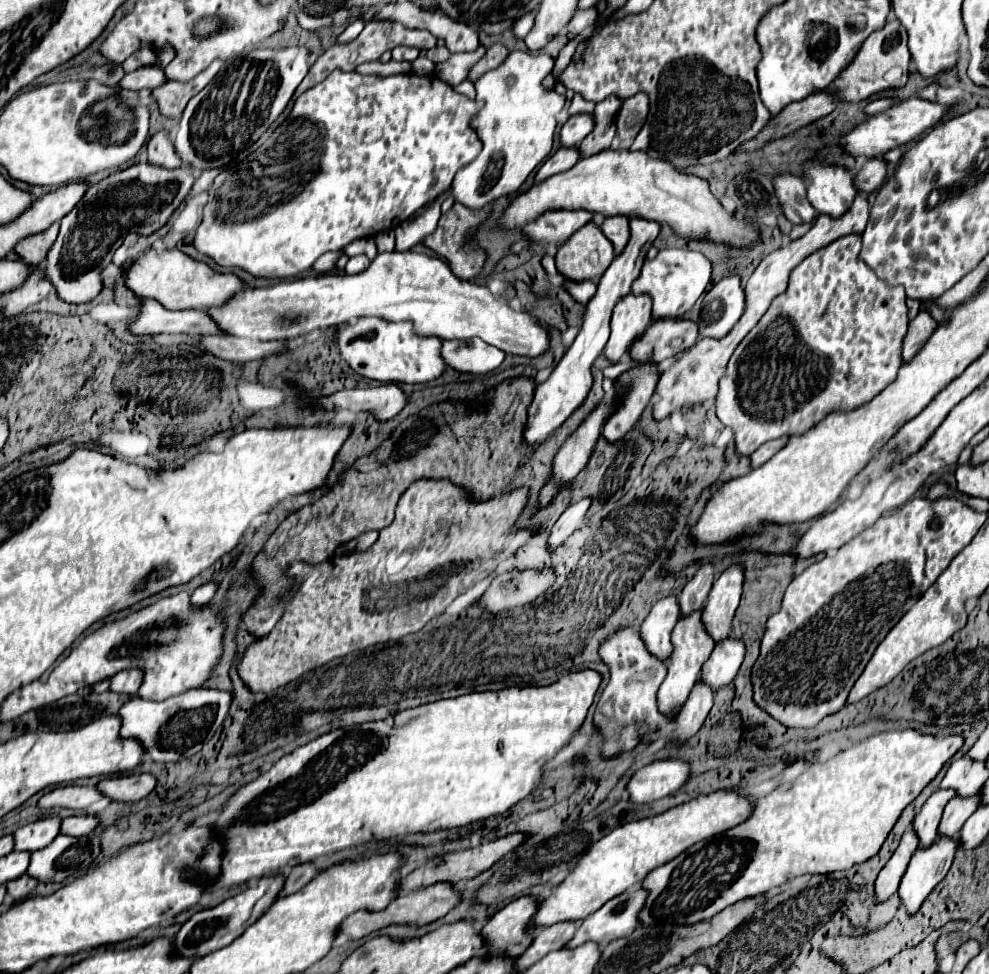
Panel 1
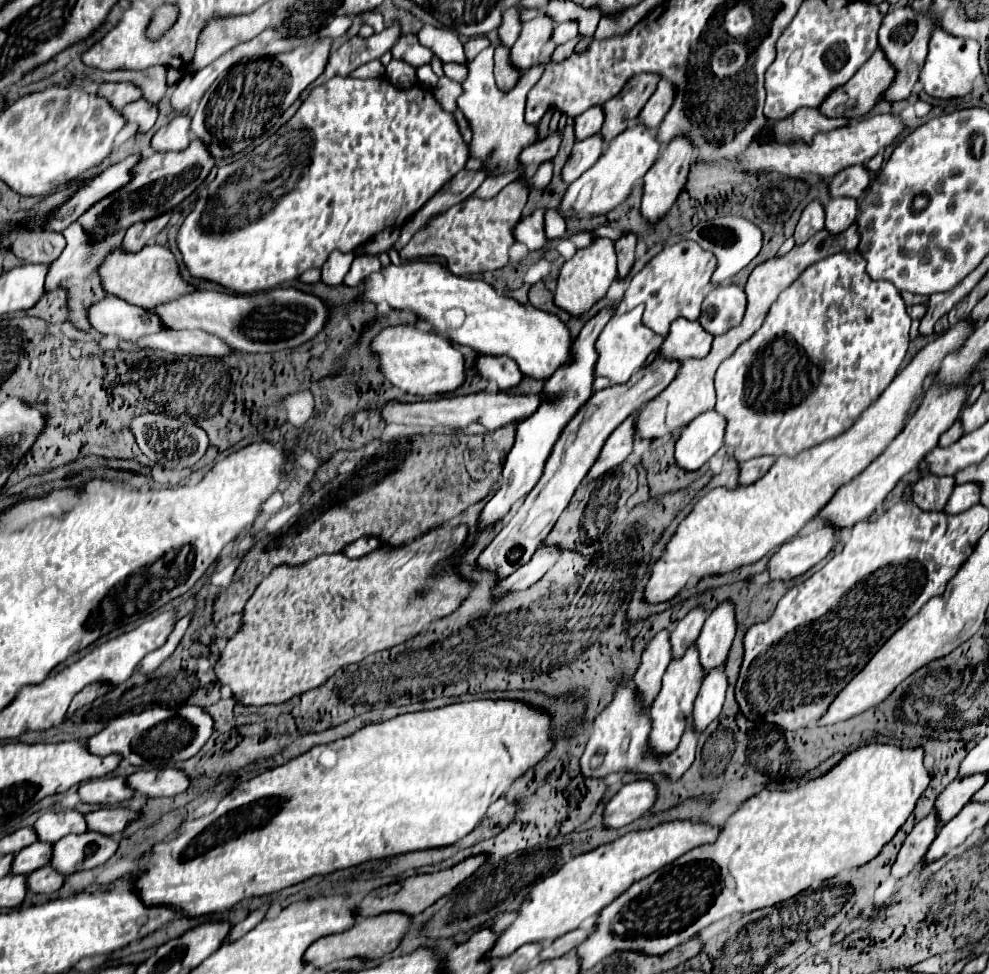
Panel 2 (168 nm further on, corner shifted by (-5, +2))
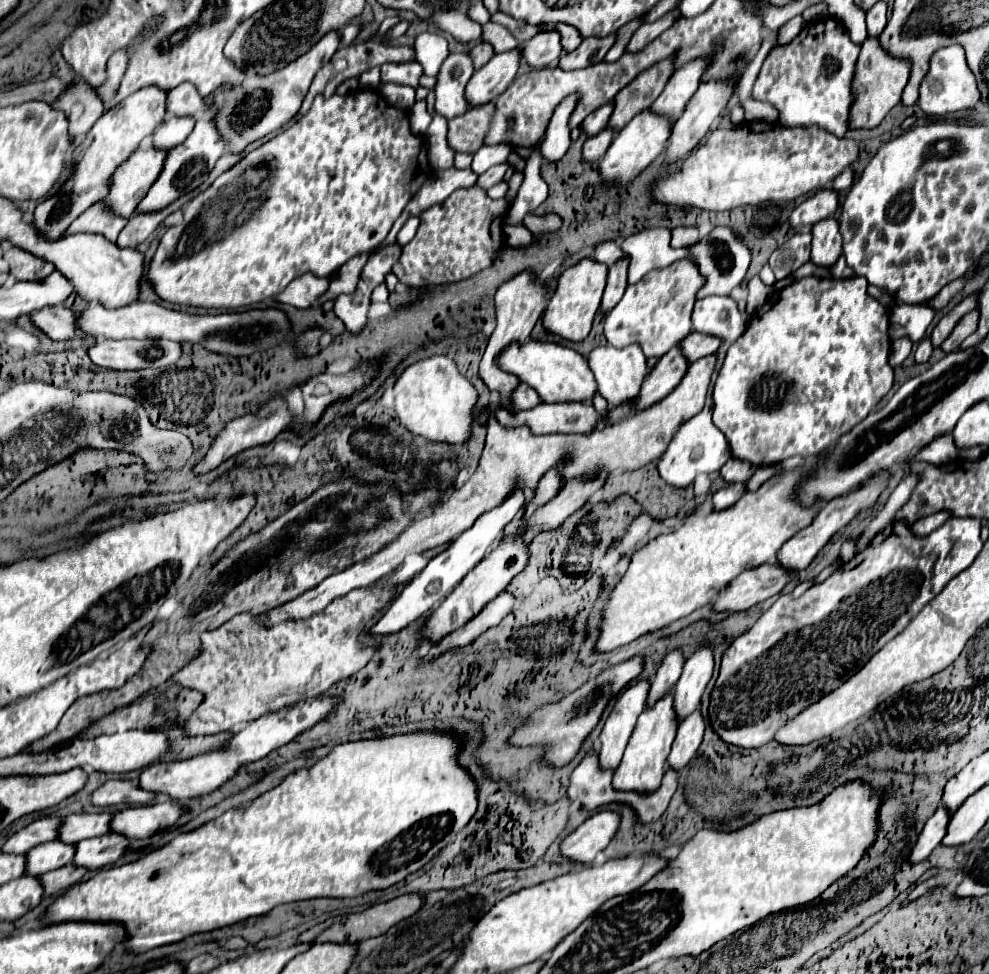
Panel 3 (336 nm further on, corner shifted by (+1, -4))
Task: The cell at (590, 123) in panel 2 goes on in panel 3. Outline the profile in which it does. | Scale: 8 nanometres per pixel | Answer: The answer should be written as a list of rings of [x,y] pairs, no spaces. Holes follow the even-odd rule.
[[[607,102],[605,106],[597,108],[593,114],[589,114],[589,116],[583,120],[583,132],[589,134],[589,136],[599,134],[599,132],[607,126],[611,114],[613,114],[613,102]]]

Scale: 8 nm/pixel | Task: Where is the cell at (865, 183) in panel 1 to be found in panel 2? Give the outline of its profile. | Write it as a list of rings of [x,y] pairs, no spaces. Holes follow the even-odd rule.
[[[849,166],[835,174],[829,182],[831,196],[851,196],[861,198],[871,184],[871,172],[865,166]]]

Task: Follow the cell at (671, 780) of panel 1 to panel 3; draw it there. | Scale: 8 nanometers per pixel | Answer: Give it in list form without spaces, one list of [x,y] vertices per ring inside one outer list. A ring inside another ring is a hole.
[[[595,812],[577,830],[573,830],[561,844],[559,852],[573,864],[591,864],[607,848],[619,828],[619,814]]]

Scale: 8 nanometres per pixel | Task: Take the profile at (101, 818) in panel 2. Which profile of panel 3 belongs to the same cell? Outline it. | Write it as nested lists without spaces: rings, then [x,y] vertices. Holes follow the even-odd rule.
[[[163,802],[149,804],[141,808],[127,808],[117,812],[111,820],[111,830],[125,834],[129,840],[149,838],[155,832],[177,826],[177,820],[187,812],[183,802]]]

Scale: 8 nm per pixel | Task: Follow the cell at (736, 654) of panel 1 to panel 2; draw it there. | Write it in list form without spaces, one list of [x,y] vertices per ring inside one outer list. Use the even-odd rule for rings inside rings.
[[[725,664],[719,668],[713,668],[707,672],[699,696],[695,700],[695,710],[693,710],[693,726],[697,732],[705,730],[709,722],[713,722],[721,714],[721,706],[725,702],[725,692],[727,692],[727,674],[723,672]]]

